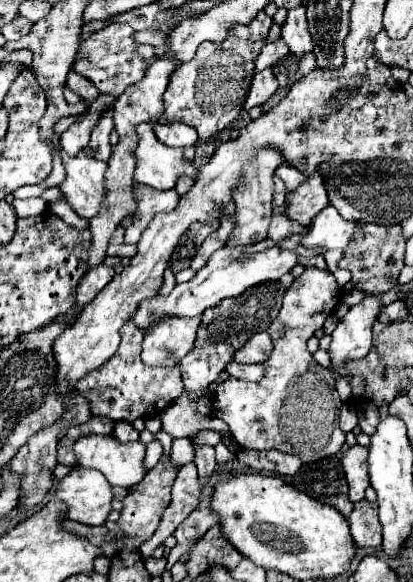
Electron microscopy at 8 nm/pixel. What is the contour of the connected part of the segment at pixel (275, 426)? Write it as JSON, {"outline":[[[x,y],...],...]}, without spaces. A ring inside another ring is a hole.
{"outline":[[[306,267],[306,271],[294,279],[294,283],[288,287],[282,299],[282,309],[278,317],[268,325],[268,333],[274,343],[274,351],[264,363],[264,377],[256,383],[250,381],[238,381],[238,379],[226,379],[218,385],[214,395],[214,415],[228,423],[232,437],[240,447],[246,449],[276,449],[284,453],[298,455],[304,463],[314,463],[318,459],[326,459],[330,455],[336,455],[344,443],[344,431],[338,425],[338,415],[342,401],[336,391],[336,379],[334,375],[320,367],[312,355],[308,353],[307,341],[314,335],[316,329],[322,327],[322,323],[332,315],[336,305],[340,303],[342,293],[336,287],[336,279],[330,271],[322,271],[316,267]]]}

